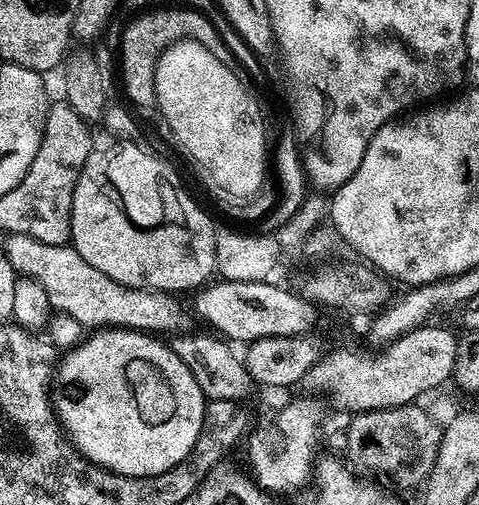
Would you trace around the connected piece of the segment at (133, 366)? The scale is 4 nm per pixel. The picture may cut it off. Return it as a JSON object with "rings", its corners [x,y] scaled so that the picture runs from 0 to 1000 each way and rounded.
{"rings":[[[215,650],[211,655],[190,657],[177,673],[144,693],[121,731],[121,747],[125,754],[129,750],[132,762],[129,788],[119,788],[117,794],[117,814],[146,869],[188,913],[198,913],[205,921],[215,921],[221,929],[232,929],[236,937],[248,937],[261,945],[324,945],[347,937],[353,929],[365,929],[386,905],[397,903],[405,891],[405,879],[413,873],[413,863],[422,857],[426,814],[434,790],[418,774],[418,758],[409,758],[401,735],[392,735],[376,703],[367,703],[367,695],[353,681],[342,683],[330,673],[334,671],[328,665],[311,657],[288,657],[263,650]]]}

